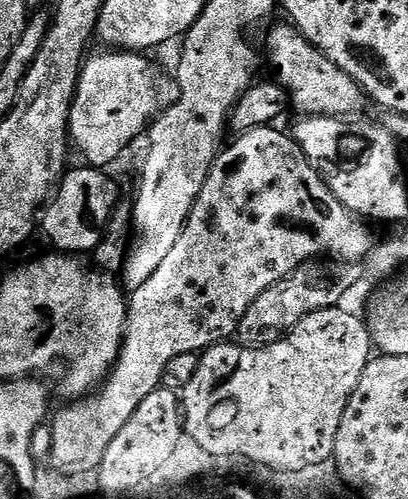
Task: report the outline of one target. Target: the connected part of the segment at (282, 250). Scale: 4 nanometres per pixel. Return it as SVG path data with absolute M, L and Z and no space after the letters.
M263 126L235 135L235 140L230 145L227 143L215 156L204 190L200 190L200 198L196 198L196 206L186 219L180 238L176 238L176 246L172 246L164 262L156 266L156 274L152 274L144 286L129 293L126 333L122 336L118 360L109 375L93 394L67 403L70 405L60 409L54 416L54 424L49 425L52 446L48 464L51 469L66 474L98 469L108 446L112 446L112 438L124 430L140 402L160 387L168 362L180 354L201 353L233 337L248 306L252 306L268 286L309 265L309 260L316 259L321 252L327 252L338 260L362 262L367 259L372 249L370 232L365 228L367 225L349 212L332 190L328 190L318 171L298 149L298 143L287 133L285 136L276 129Z

